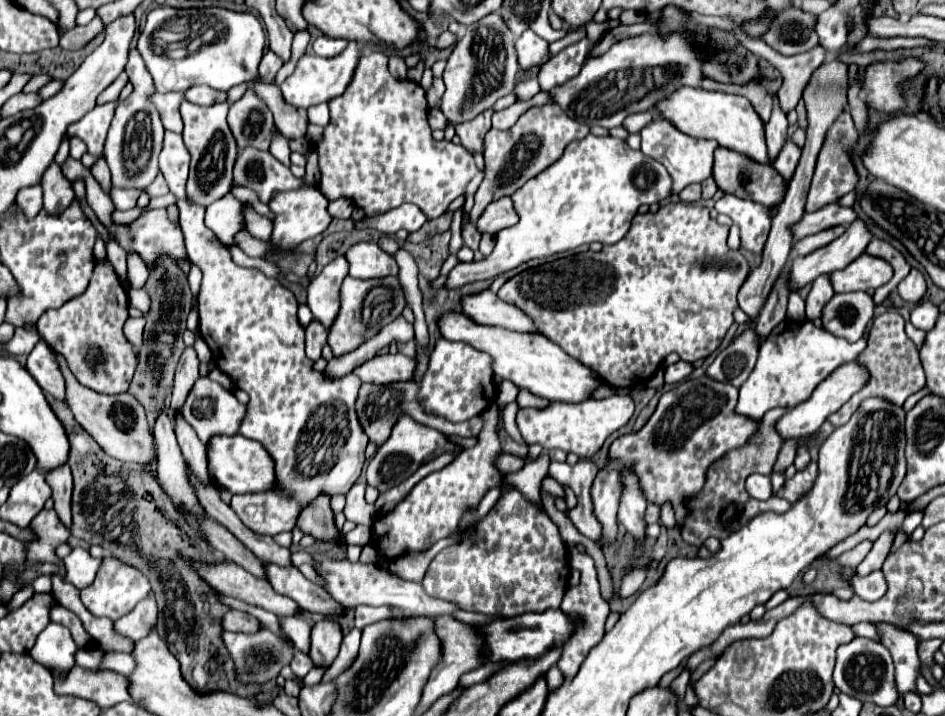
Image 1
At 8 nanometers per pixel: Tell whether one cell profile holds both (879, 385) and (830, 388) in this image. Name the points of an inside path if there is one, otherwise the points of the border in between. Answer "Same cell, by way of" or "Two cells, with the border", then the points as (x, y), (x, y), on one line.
Two cells, with the border (842, 407), (854, 394), (857, 394), (860, 390), (864, 389), (864, 386), (868, 385), (871, 374), (867, 367)

